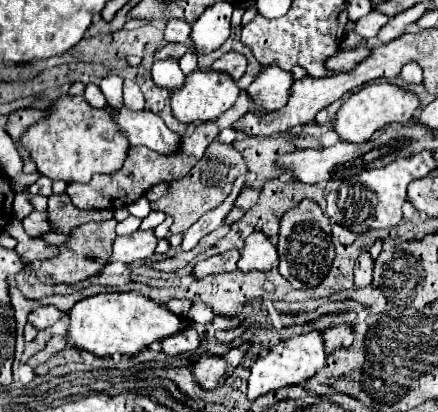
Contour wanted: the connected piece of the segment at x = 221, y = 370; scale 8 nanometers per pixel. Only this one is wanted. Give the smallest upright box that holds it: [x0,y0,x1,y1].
[192,344,248,390]

